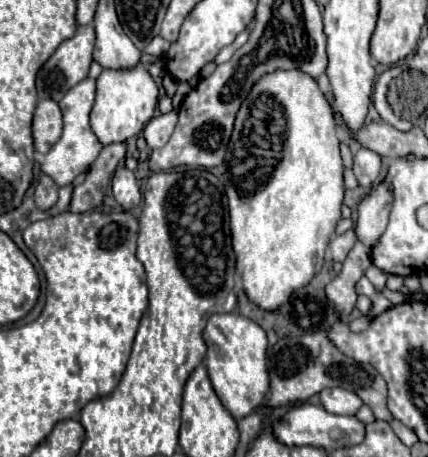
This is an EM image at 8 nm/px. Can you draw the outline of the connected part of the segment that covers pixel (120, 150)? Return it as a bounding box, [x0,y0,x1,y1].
[71,142,125,212]

